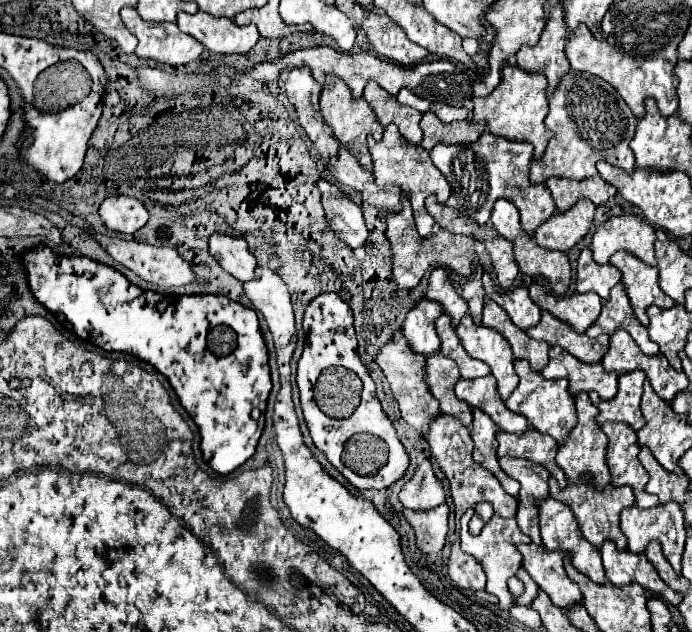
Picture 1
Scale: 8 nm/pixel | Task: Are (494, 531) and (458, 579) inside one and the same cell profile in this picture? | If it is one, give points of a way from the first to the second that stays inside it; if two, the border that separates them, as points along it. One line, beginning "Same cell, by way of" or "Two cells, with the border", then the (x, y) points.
Two cells, with the border (457, 537), (460, 540), (461, 550), (466, 554), (474, 556), (483, 566), (487, 575), (485, 590)

